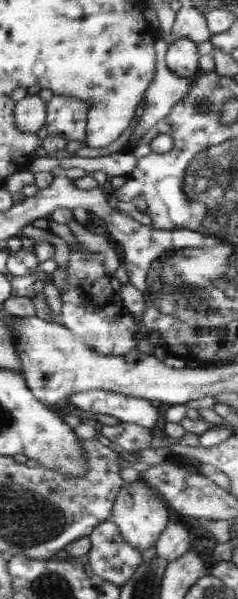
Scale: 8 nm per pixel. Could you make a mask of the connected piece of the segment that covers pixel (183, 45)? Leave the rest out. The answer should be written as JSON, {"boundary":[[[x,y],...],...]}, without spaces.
{"boundary":[[[189,38],[176,40],[166,49],[166,64],[177,76],[196,74],[201,68],[200,58],[196,42]]]}

